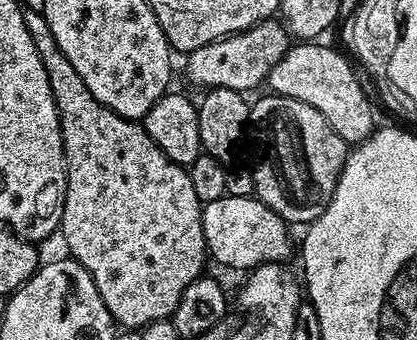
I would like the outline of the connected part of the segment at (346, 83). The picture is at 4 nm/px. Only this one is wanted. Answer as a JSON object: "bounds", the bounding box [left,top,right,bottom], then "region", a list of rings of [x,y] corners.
{"bounds":[266,40,376,144],"region":[[[303,40],[288,48],[285,56],[273,64],[266,85],[272,94],[280,94],[289,100],[301,100],[301,104],[317,108],[317,112],[329,120],[329,128],[333,128],[341,140],[349,144],[364,142],[376,129],[375,110],[351,67],[352,59],[342,49],[334,50],[321,43],[319,40]]]}

